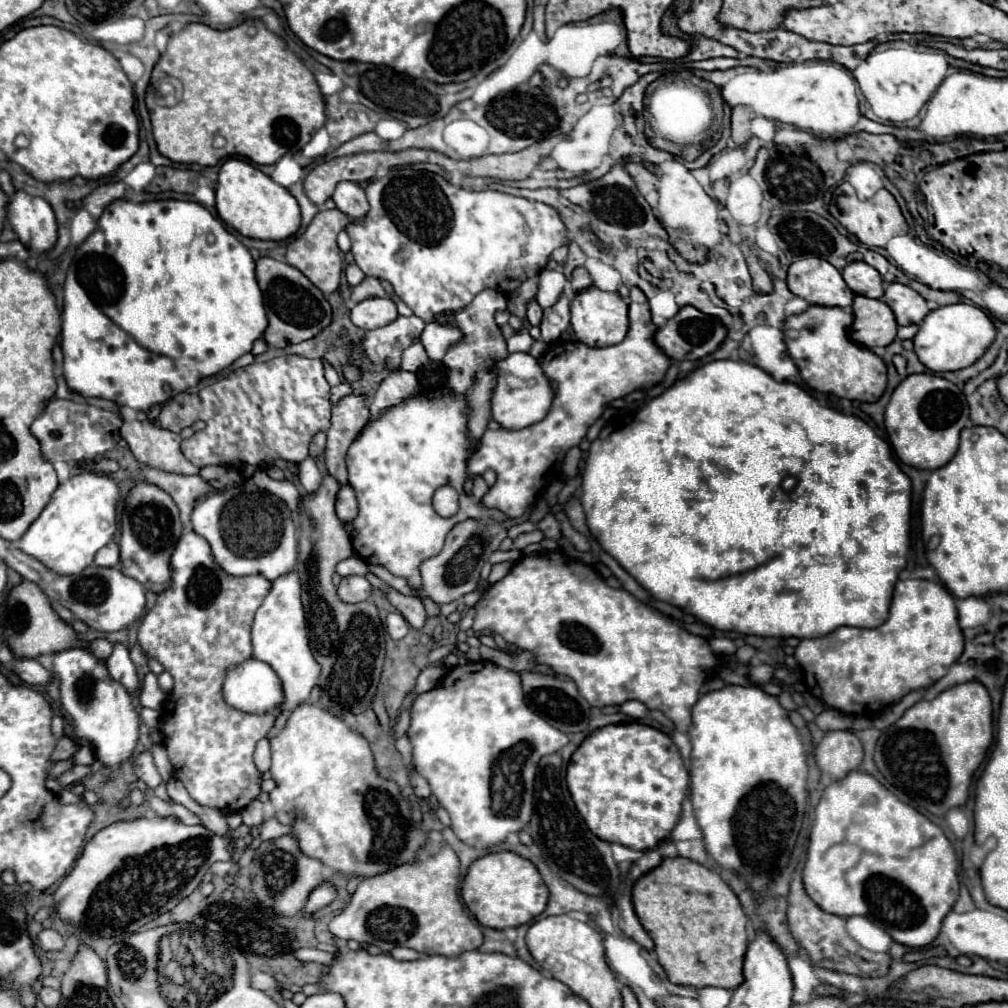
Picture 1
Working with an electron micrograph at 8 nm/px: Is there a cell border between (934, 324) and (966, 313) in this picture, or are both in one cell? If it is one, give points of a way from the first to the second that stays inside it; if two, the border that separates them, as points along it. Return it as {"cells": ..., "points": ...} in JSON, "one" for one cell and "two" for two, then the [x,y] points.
{"cells":"one","points":[[950,317]]}

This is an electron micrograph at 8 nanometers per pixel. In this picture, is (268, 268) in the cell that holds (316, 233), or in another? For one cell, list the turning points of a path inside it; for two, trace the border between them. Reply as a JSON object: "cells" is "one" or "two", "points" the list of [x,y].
{"cells":"two","points":[[286,261],[287,264],[295,266],[295,268],[298,268],[300,271],[303,271],[303,274],[307,275]]}

